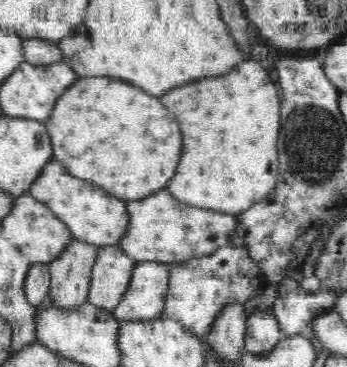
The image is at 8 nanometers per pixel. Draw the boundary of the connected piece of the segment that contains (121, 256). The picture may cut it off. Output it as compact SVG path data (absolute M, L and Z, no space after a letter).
M118 245L99 247L93 266L88 302L111 312L127 291L137 263Z

